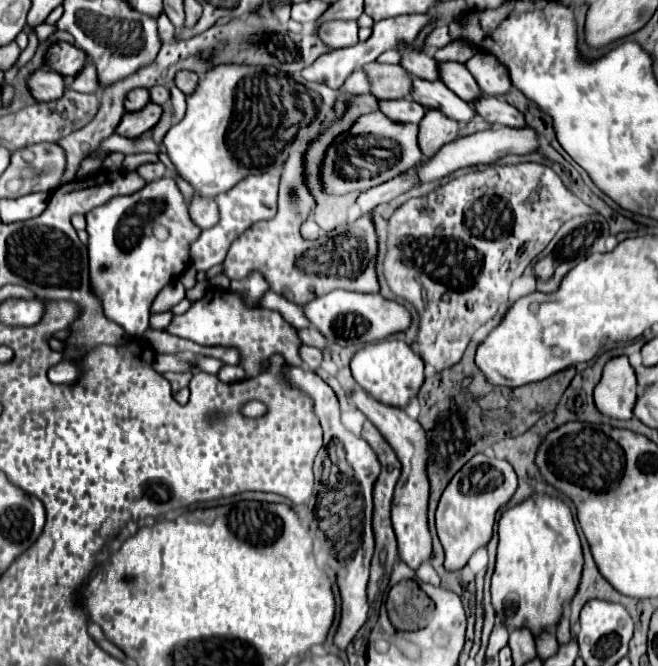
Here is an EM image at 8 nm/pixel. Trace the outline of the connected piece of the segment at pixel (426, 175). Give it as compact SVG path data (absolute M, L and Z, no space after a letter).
M494 126L494 128L484 130L484 132L476 132L476 134L470 134L470 136L456 138L454 142L446 144L434 158L422 162L420 184L448 176L454 170L464 168L464 166L490 164L490 162L496 162L496 160L500 160L502 156L508 156L508 154L530 154L530 152L536 152L536 150L538 150L538 136L536 136L534 128L506 128L506 126L496 128Z

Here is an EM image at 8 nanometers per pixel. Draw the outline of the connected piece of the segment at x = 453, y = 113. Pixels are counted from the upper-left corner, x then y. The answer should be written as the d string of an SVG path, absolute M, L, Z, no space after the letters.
M412 78L412 100L422 104L424 108L434 108L446 114L452 120L470 120L476 116L474 108L460 100L452 90L448 90L440 80L422 80L422 78Z

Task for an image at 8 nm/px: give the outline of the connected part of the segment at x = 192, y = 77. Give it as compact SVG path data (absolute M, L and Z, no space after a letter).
M180 70L180 72L174 76L174 84L188 96L188 94L192 94L192 90L196 88L198 76L196 76L194 72L184 72L184 70Z

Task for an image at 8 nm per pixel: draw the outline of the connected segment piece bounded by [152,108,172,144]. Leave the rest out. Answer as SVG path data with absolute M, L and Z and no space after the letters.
M164 108L159 122L152 129L152 139L157 144L161 144L163 137L172 126L172 115L170 108Z

